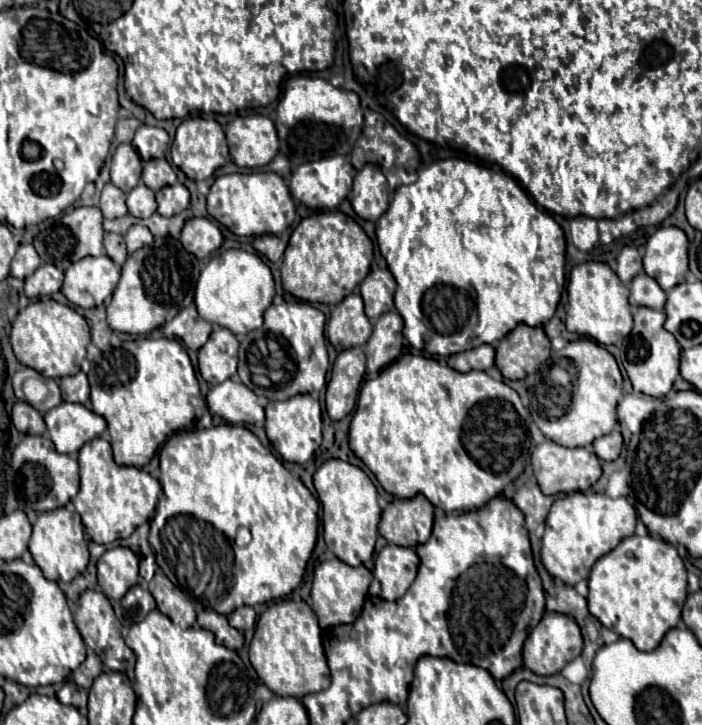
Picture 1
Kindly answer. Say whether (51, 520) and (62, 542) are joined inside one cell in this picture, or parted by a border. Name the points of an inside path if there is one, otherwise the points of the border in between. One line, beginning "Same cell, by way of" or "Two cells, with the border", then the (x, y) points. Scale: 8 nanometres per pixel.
Same cell, by way of (59, 531)

